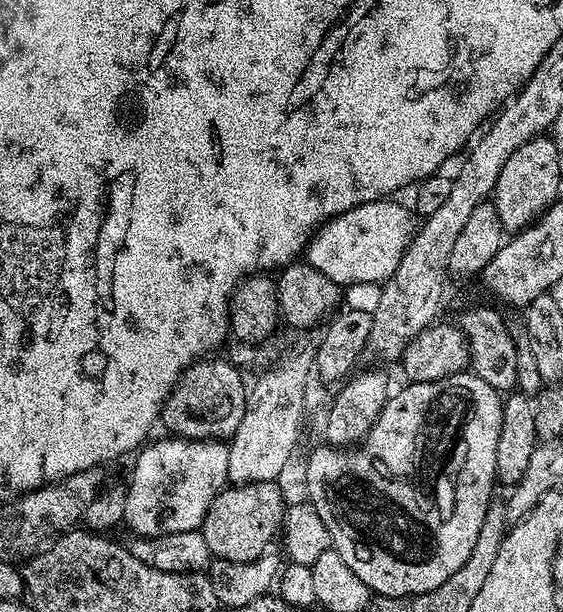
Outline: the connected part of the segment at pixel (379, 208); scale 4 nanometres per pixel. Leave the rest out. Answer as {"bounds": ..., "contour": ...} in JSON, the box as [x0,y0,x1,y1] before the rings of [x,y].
{"bounds":[307,200,417,288],"contour":[[[399,200],[366,202],[324,222],[308,241],[307,265],[329,276],[341,288],[354,282],[382,284],[392,278],[417,231],[416,215],[395,201]]]}

